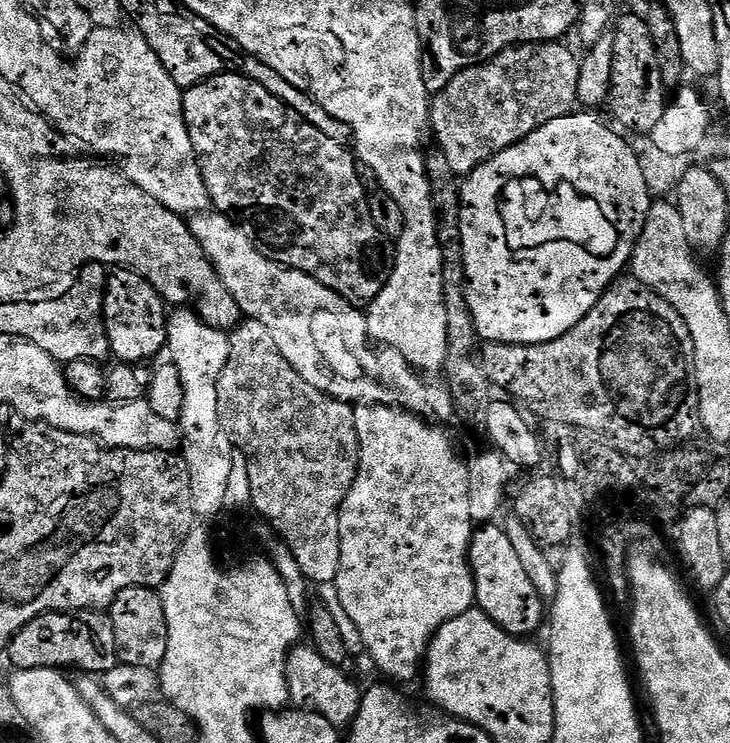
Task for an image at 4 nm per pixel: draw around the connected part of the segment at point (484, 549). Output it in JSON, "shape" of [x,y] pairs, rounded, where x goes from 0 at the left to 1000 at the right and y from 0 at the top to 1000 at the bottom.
{"shape":[[[668,703],[658,709],[651,712],[644,744],[644,758],[652,777],[652,813],[659,824],[664,824],[678,840],[701,856],[727,857],[727,851],[737,849],[744,834],[747,838],[747,803],[727,781],[715,754],[710,751],[692,712],[679,703]]]}

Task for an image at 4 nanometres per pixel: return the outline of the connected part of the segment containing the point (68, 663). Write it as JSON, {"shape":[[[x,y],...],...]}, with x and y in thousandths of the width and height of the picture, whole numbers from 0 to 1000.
{"shape":[[[111,821],[107,824],[66,824],[53,829],[30,847],[11,868],[10,887],[16,887],[22,902],[52,902],[53,899],[111,899],[115,907],[144,907],[166,892],[164,871],[159,867],[159,849],[152,833],[137,821]]]}

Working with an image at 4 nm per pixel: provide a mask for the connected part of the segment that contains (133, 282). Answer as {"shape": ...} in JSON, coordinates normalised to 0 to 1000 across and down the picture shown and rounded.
{"shape":[[[164,363],[149,370],[144,400],[145,440],[152,478],[171,491],[203,487],[207,479],[232,467],[230,439],[233,429],[227,405],[208,378],[186,363]]]}

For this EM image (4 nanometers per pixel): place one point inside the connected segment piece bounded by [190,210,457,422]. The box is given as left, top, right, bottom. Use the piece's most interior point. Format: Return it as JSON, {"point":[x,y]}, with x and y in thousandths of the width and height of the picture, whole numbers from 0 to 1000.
{"point":[440,448]}

